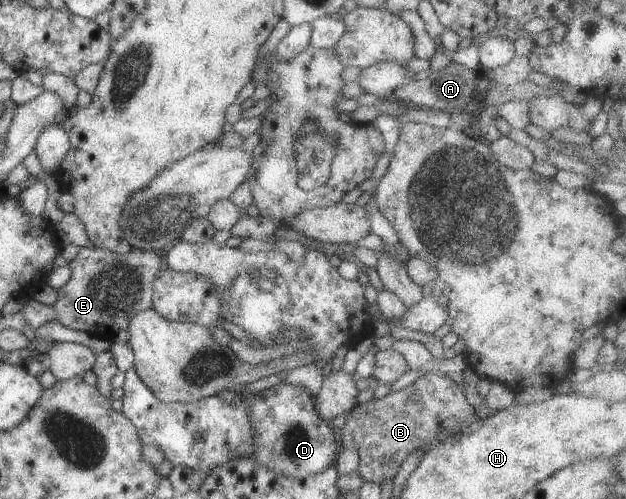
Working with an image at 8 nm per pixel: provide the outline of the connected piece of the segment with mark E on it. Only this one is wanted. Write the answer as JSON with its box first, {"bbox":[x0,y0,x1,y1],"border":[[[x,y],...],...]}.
{"bbox":[22,248,161,342],"border":[[[81,248],[74,260],[68,263],[72,270],[71,278],[66,285],[58,290],[58,300],[49,306],[44,306],[36,302],[28,301],[22,309],[26,323],[35,331],[45,325],[45,323],[55,320],[69,329],[75,331],[85,331],[90,336],[108,339],[113,342],[115,335],[119,331],[125,331],[129,327],[129,320],[139,312],[152,307],[153,280],[161,267],[161,258],[159,253],[141,251],[137,248],[131,248],[126,254],[109,252],[101,248]]]}

